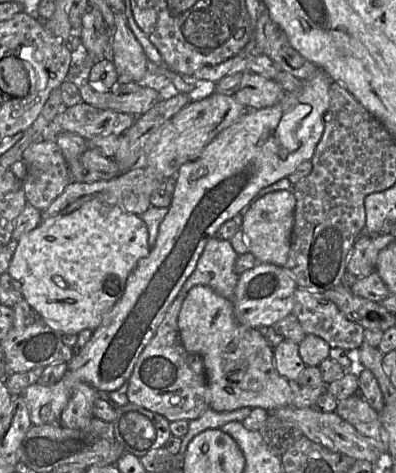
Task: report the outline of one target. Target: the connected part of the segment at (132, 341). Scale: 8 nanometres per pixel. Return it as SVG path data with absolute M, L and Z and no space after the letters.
M319 69L314 75L312 75L309 79L304 81L303 86L300 89L292 92L285 92L282 99L273 106L261 109L246 110L237 121L235 121L232 125L230 125L223 131L221 131L208 145L206 145L196 159L188 161L180 166L180 168L176 173L177 183L175 190L171 195L171 204L168 208L168 213L165 215L164 219L159 225L156 243L150 249L148 255L141 258L137 262L135 268L129 274L121 297L114 304L111 310L103 315L100 325L95 330L93 330L92 336L90 340L86 343L84 348L78 354L75 354L72 357L72 359L68 362L67 371L65 372L64 376L59 382L48 386L36 382L28 386L22 392L21 395L24 397L26 401L32 425L46 425L46 424L59 423L61 413L66 407L72 395L74 387L78 383L86 383L92 386L97 391L103 391L109 393L117 391L125 382L129 380L140 354L155 336L156 331L160 323L162 322L167 309L174 301L174 299L177 297L180 289L184 285L187 278L194 271L198 259L200 258L203 252L206 242L211 237L214 237L215 233L223 223L225 223L228 220L231 220L238 214L242 214L249 207L249 205L257 199L257 194L263 188L274 184L283 178L287 178L304 161L311 161L315 153L316 147L319 141L321 140L324 132L324 116L329 107L329 102L330 102L329 86L331 81L332 80L330 79L330 77L323 70Z

